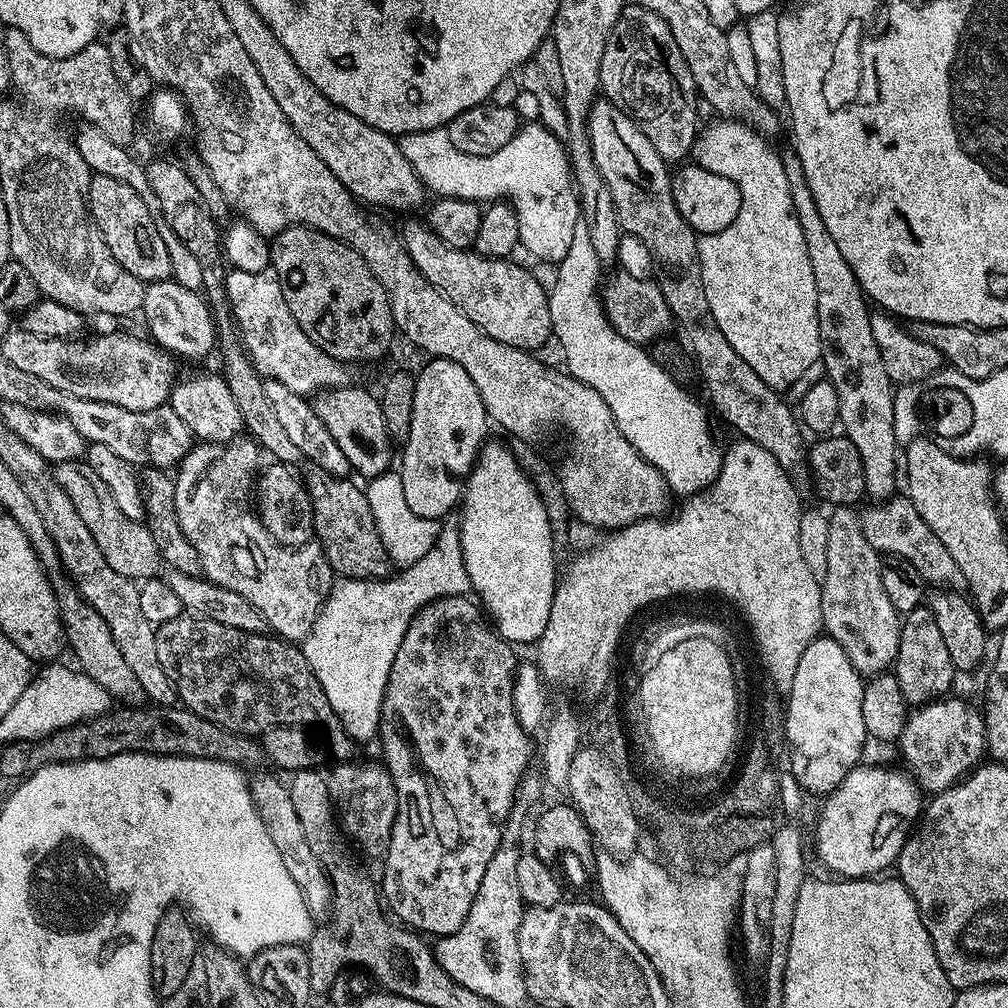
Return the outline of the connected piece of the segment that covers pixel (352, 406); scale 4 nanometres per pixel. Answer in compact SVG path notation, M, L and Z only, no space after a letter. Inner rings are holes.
M336 386L331 390L324 390L315 397L315 419L321 424L328 424L332 428L332 436L340 440L340 448L352 456L349 469L353 473L361 472L364 478L377 478L389 471L392 460L392 445L394 440L388 433L387 422L383 418L380 401L371 396L364 388L344 388Z

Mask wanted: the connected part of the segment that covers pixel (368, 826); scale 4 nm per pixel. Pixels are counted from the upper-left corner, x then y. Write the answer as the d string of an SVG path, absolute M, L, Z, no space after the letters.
M337 763L335 765L337 768L332 773L327 773L328 789L343 831L357 845L360 843L370 855L380 858L387 853L388 843L394 830L396 811L398 810L398 794L392 776L383 763L356 763Z

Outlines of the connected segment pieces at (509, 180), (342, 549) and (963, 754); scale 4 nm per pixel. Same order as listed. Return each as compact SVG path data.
M528 122L517 130L506 146L502 146L502 150L494 153L491 160L492 202L505 200L515 209L524 234L524 248L530 255L545 260L549 266L559 264L570 250L574 222L582 218L572 169L568 166L568 154L561 137L559 140L540 122Z
M339 475L326 476L320 496L311 497L310 507L315 539L323 548L333 573L354 580L387 577L390 572L389 556L377 528L377 520L370 510L367 491L361 485L359 488L348 480L342 480L346 478Z
M941 698L932 701L931 704L917 707L907 717L904 732L898 741L898 747L900 747L901 754L904 755L905 762L912 767L910 772L915 783L919 784L921 789L928 794L944 792L961 778L967 777L981 763L980 755L983 757L986 752L983 715L977 709L975 712L964 700L958 701L957 704L953 704L951 700Z

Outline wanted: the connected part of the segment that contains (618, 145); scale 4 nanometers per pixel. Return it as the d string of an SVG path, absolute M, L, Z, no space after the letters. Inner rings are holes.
M611 102L593 103L588 116L588 133L594 150L594 162L610 186L612 201L620 219L620 227L627 235L636 236L652 252L657 265L665 264L658 272L658 283L670 306L675 323L684 330L693 329L699 312L705 313L707 305L700 300L699 252L694 246L692 227L678 214L672 193L669 165L646 138L640 125Z

